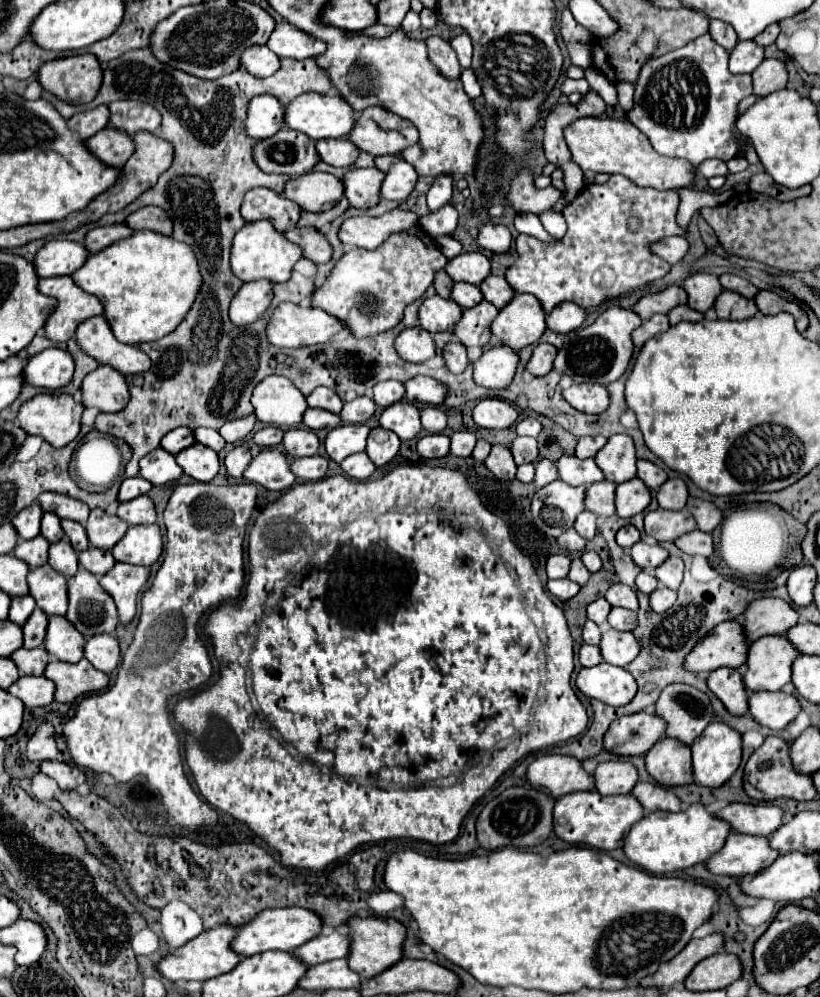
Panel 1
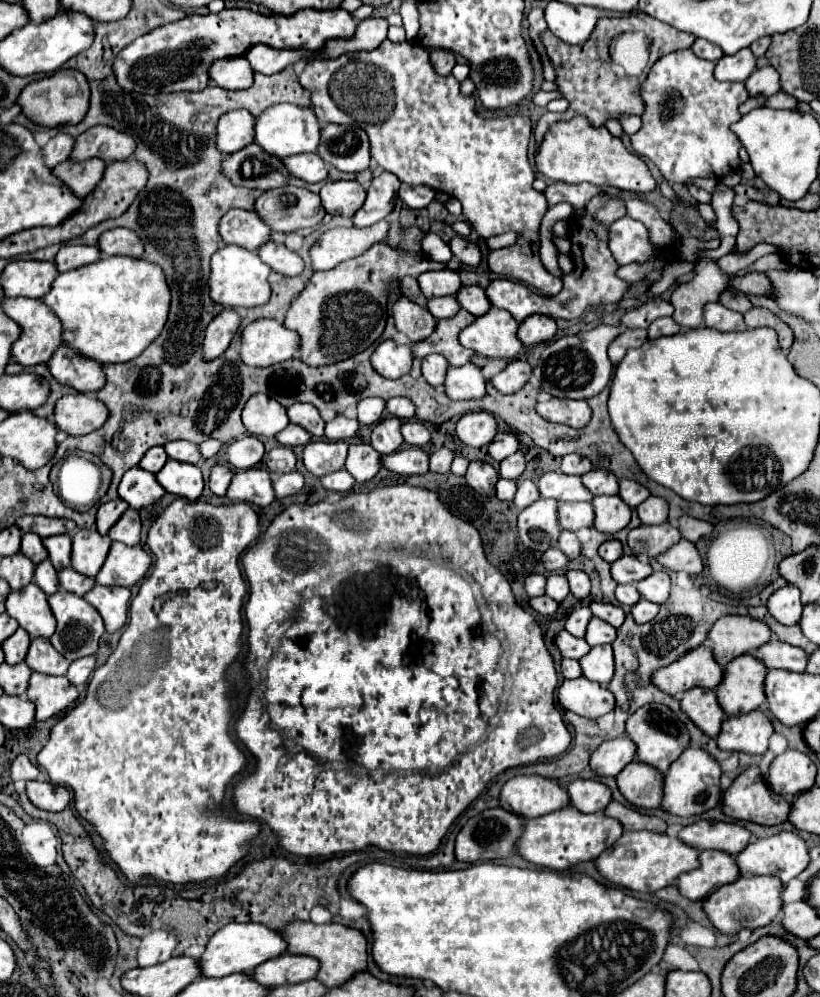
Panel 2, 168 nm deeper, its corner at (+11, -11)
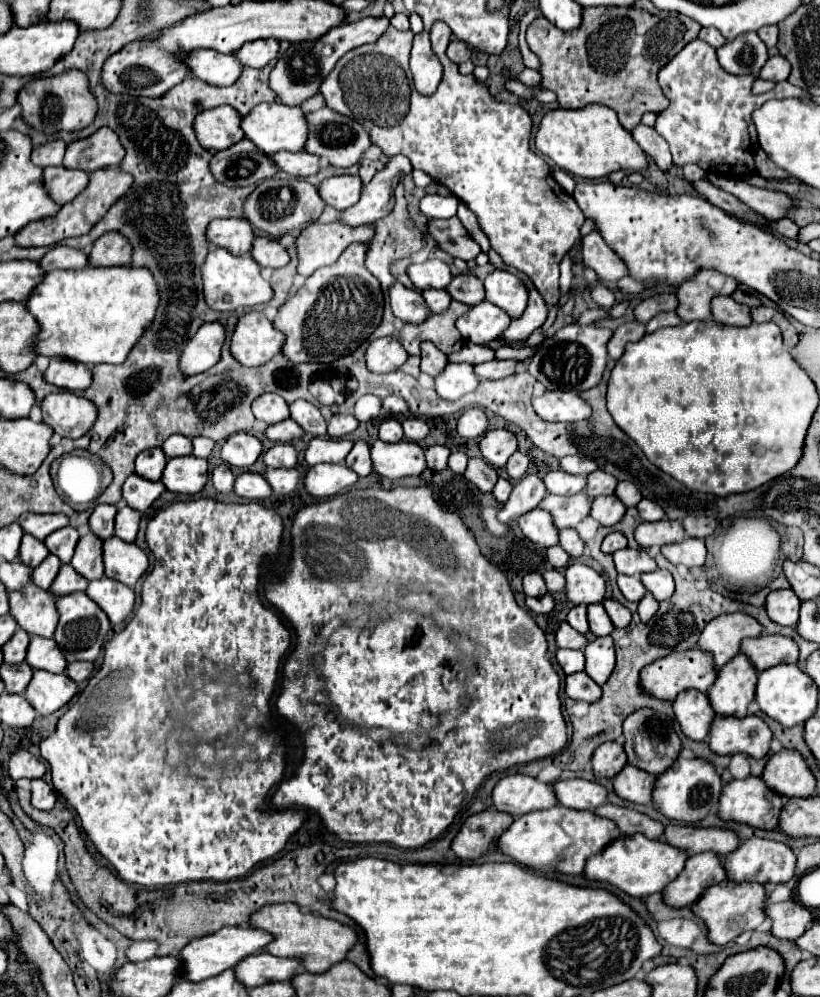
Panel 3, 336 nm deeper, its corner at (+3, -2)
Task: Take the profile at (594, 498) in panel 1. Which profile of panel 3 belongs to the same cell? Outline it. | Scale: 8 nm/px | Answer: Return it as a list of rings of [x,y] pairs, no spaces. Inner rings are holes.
[[[577,493],[571,497],[547,495],[539,505],[543,511],[551,513],[553,525],[559,531],[565,527],[577,527],[591,511],[591,499],[585,493]]]

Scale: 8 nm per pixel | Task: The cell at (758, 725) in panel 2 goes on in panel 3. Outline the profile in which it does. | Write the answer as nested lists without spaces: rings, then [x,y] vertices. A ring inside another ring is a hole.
[[[755,715],[739,717],[715,717],[709,729],[709,749],[717,755],[743,753],[753,759],[761,759],[769,753],[771,731],[763,719]]]

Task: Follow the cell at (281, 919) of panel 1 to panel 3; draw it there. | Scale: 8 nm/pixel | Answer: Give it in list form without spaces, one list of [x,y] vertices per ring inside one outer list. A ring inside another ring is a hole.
[[[223,927],[213,935],[205,935],[199,939],[193,939],[189,945],[183,947],[181,951],[181,977],[187,981],[203,981],[209,977],[219,975],[225,969],[235,967],[243,957],[259,953],[269,941],[273,941],[273,935],[261,931],[261,929],[251,929],[251,927]]]

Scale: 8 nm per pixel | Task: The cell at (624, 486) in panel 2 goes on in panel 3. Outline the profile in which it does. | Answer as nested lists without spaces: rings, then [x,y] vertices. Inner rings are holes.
[[[619,481],[617,489],[615,489],[615,495],[617,495],[617,499],[621,499],[621,503],[625,507],[635,507],[643,499],[639,489],[629,481]]]

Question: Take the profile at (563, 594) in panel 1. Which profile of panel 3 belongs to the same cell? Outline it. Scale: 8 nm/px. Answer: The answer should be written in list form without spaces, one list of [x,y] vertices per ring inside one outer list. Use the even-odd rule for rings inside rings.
[[[549,593],[543,597],[527,597],[525,605],[533,613],[549,613],[553,609],[553,597]]]

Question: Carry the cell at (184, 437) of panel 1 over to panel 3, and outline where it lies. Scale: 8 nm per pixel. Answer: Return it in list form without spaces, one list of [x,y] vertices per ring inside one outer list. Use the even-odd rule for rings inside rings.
[[[149,449],[149,451],[143,451],[141,455],[137,455],[135,473],[145,477],[145,479],[159,481],[161,473],[165,469],[165,463],[167,463],[167,459],[165,459],[161,449]]]

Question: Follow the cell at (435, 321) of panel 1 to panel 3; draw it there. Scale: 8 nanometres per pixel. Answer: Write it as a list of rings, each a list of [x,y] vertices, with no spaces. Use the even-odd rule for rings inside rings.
[[[399,281],[389,287],[389,303],[393,315],[405,323],[423,323],[429,317],[429,309],[421,293],[401,285]]]

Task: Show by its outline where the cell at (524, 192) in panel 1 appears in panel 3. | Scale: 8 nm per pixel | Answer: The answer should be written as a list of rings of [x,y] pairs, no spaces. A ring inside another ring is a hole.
[[[433,23],[433,27],[431,27],[433,51],[435,51],[435,55],[439,57],[439,61],[441,61],[441,65],[443,65],[443,69],[445,69],[445,71],[443,71],[443,83],[439,83],[439,89],[437,89],[433,95],[421,95],[419,91],[415,91],[415,85],[413,85],[413,77],[411,77],[411,71],[409,71],[409,51],[411,51],[411,43],[413,43],[413,31],[398,31],[392,25],[388,27],[385,35],[383,35],[381,39],[377,39],[375,43],[357,47],[357,49],[349,51],[345,57],[341,57],[341,59],[337,61],[335,69],[333,69],[333,71],[329,73],[329,77],[323,81],[321,93],[323,93],[327,105],[329,105],[333,111],[337,111],[337,113],[341,113],[341,115],[347,115],[347,117],[351,117],[351,119],[357,119],[357,123],[361,123],[363,127],[367,127],[369,137],[371,137],[371,143],[379,145],[387,157],[393,157],[393,155],[399,155],[399,153],[407,155],[407,157],[411,159],[413,169],[425,171],[425,173],[431,175],[437,183],[445,185],[457,199],[461,199],[461,201],[477,215],[477,223],[479,223],[479,227],[483,229],[483,233],[489,237],[491,247],[501,255],[501,259],[503,259],[507,265],[517,267],[519,271],[523,271],[523,273],[533,281],[533,285],[537,287],[537,291],[541,293],[541,297],[545,299],[545,303],[551,307],[551,305],[555,305],[555,303],[559,301],[559,297],[561,297],[561,289],[559,289],[559,263],[561,263],[563,255],[565,255],[565,253],[575,245],[575,241],[581,237],[581,235],[579,235],[579,229],[581,229],[581,225],[585,223],[585,217],[583,217],[581,209],[577,207],[577,203],[573,201],[571,195],[567,195],[567,193],[563,191],[563,199],[561,199],[561,185],[551,177],[549,165],[547,165],[539,155],[535,155],[535,153],[529,149],[531,115],[529,115],[521,105],[509,105],[509,103],[503,103],[503,101],[495,101],[495,99],[489,95],[487,87],[485,87],[485,85],[479,85],[479,83],[473,79],[473,75],[467,75],[467,77],[461,75],[461,73],[457,71],[457,65],[445,55],[445,49],[447,49],[447,45],[449,45],[449,39],[451,39],[449,27],[447,27],[445,23]]]

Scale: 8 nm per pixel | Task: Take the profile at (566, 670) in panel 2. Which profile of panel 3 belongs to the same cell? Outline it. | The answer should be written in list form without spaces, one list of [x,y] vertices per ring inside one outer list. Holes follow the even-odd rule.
[[[557,649],[555,661],[561,665],[561,669],[565,671],[565,675],[571,675],[571,673],[577,673],[577,671],[585,669],[583,651],[575,651],[575,649]]]

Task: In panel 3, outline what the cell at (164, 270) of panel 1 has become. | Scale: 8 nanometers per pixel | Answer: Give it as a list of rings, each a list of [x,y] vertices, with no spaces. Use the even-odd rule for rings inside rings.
[[[83,267],[75,271],[49,271],[25,301],[39,323],[33,349],[43,357],[67,357],[87,367],[99,363],[119,365],[151,325],[159,293],[155,279],[145,269],[133,267]]]

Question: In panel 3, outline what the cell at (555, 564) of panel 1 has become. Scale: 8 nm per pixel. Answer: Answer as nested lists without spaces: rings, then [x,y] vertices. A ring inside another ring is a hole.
[[[527,573],[523,577],[523,593],[527,597],[541,597],[547,593],[547,587],[545,587],[545,581],[539,573]]]

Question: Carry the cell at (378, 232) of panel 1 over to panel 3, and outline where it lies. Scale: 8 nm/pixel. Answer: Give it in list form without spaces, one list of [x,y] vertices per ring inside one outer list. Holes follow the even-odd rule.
[[[339,221],[327,225],[311,223],[295,239],[299,257],[297,273],[309,277],[315,269],[333,265],[351,243],[367,243],[371,237],[373,237],[371,225],[347,227]]]

